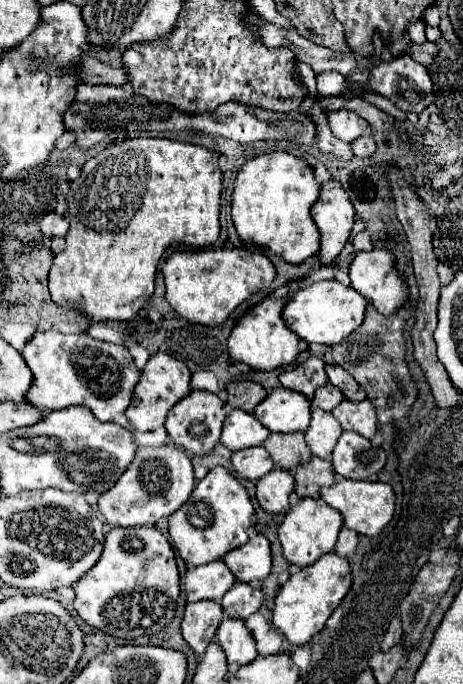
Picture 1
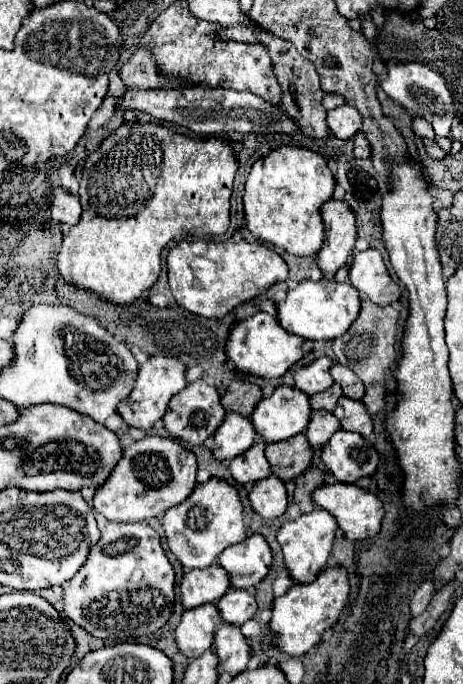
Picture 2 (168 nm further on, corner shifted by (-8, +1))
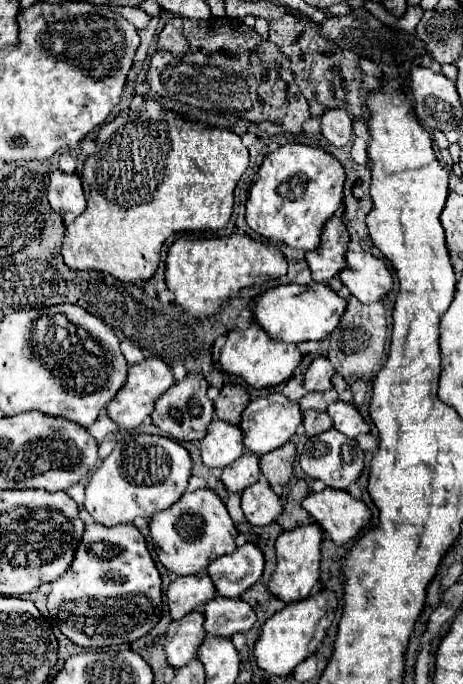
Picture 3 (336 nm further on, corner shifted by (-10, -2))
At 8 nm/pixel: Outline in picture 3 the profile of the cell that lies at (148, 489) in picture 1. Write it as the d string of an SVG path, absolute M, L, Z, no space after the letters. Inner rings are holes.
M129 434L119 438L115 450L89 476L83 506L103 526L131 524L137 516L153 516L173 506L187 490L191 468L193 460L179 442L165 436Z

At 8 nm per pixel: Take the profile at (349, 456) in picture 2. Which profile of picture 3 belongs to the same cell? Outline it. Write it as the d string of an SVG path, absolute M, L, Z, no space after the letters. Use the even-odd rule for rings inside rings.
M331 428L315 438L309 438L303 448L299 448L299 464L301 468L317 480L323 480L327 486L331 488L339 488L339 490L347 490L351 482L357 482L363 468L365 468L365 454L359 448L357 440L341 434L339 430Z

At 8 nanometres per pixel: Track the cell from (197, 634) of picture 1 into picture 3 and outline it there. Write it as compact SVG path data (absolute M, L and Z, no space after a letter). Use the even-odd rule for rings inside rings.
M195 610L183 616L181 620L175 620L167 630L167 642L165 642L169 664L173 668L181 668L183 664L195 660L197 650L203 644L205 636L207 632L203 612Z

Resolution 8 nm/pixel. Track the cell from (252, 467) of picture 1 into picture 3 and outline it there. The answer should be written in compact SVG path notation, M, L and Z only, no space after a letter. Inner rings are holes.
M245 452L233 464L225 466L221 472L221 480L229 492L243 492L247 486L255 484L261 476L259 456L253 452Z

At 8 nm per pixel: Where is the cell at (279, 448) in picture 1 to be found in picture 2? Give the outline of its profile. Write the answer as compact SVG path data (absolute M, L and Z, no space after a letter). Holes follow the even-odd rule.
M299 433L289 441L269 443L265 447L265 457L271 465L271 473L281 481L289 481L299 477L311 465L313 449L307 443L305 433Z

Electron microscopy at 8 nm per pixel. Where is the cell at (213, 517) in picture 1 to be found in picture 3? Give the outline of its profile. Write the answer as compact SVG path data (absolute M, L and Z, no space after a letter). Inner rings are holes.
M211 488L197 492L185 492L171 508L157 512L149 524L153 542L161 548L159 560L163 566L179 576L197 574L209 566L215 558L235 552L237 526L233 524L225 502Z

